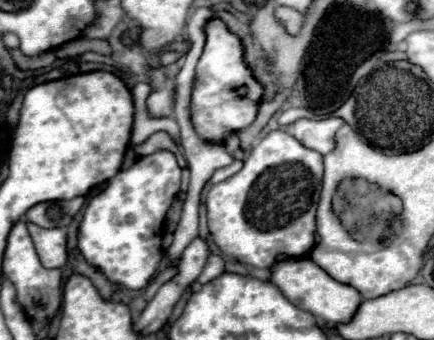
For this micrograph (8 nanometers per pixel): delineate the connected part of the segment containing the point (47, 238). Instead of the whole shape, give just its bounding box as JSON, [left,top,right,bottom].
[27,222,67,268]

